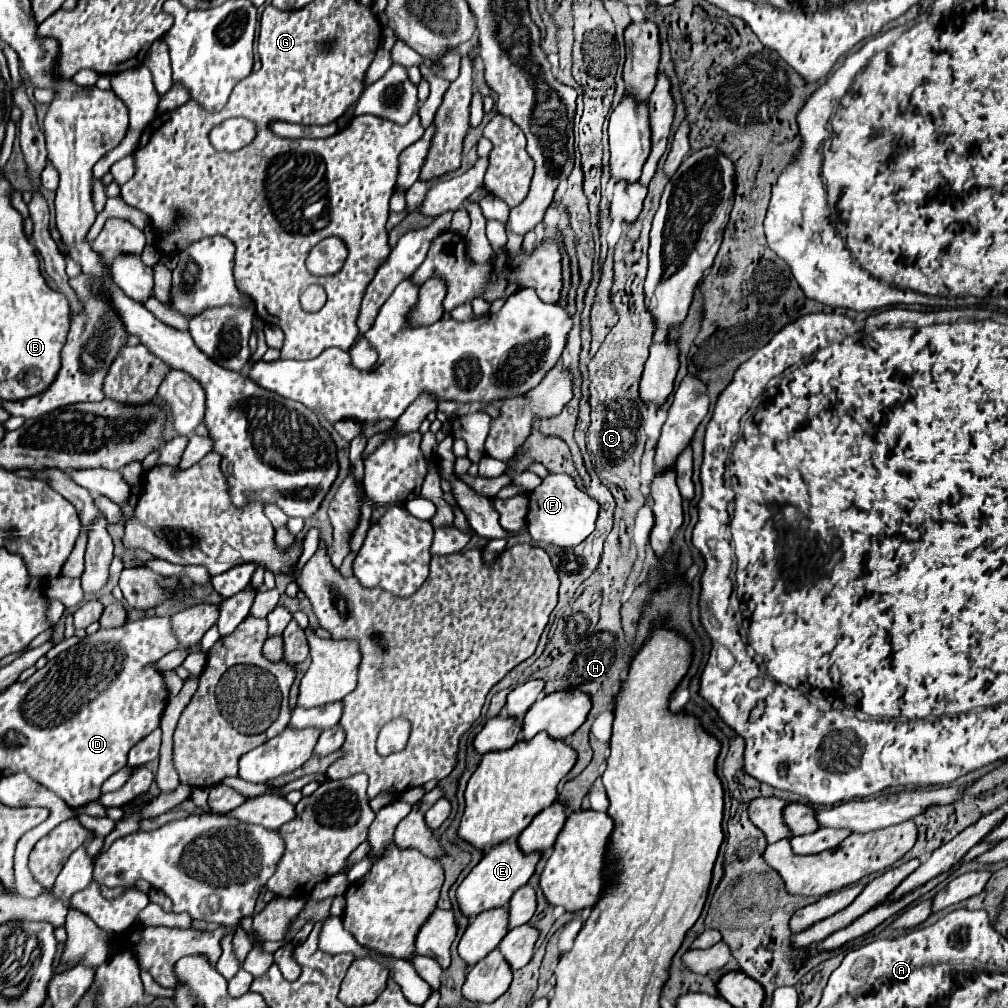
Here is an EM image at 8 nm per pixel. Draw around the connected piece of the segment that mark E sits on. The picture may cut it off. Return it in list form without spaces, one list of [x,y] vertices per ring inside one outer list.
[[[517,840],[501,842],[497,844],[497,848],[491,848],[489,852],[485,852],[483,860],[469,872],[469,876],[457,888],[457,902],[461,906],[461,912],[465,916],[473,916],[473,914],[477,916],[485,910],[505,906],[511,900],[513,892],[529,882],[529,878],[537,868],[539,858],[541,858],[541,852],[533,852],[533,854],[521,852],[521,848],[517,846]]]

